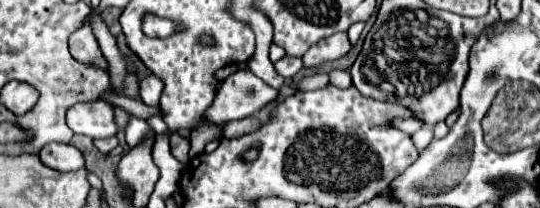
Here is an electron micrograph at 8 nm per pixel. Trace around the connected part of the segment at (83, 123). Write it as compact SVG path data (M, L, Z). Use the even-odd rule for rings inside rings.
M104 100L82 102L74 104L66 112L66 122L70 118L70 128L76 134L84 134L90 138L112 138L116 136L116 122L114 122L114 106Z

